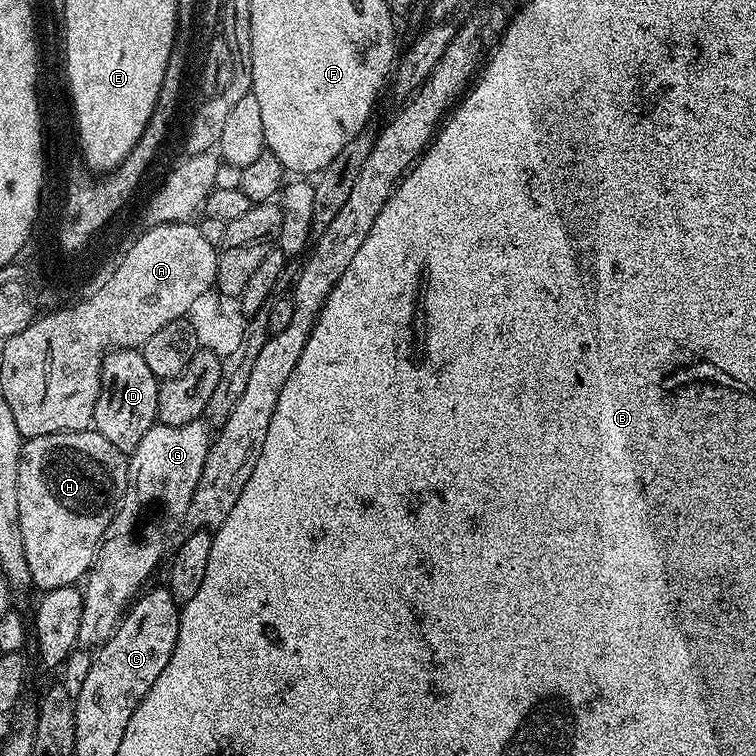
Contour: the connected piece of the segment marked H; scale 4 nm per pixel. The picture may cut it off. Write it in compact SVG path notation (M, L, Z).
M98 431L59 432L23 441L18 466L18 522L22 522L26 566L30 566L32 582L37 589L75 585L87 577L100 542L116 517L127 489L128 456L120 452L114 442L106 442Z

